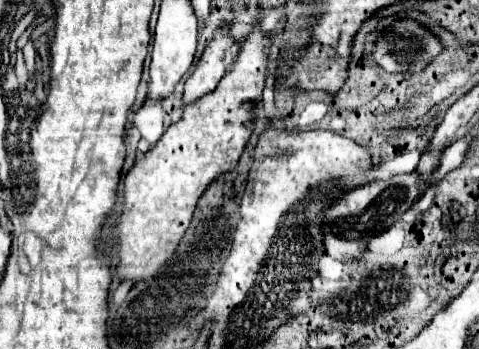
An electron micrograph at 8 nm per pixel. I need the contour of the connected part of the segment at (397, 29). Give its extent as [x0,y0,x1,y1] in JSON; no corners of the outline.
[374,19,442,71]

